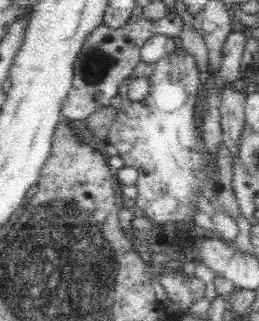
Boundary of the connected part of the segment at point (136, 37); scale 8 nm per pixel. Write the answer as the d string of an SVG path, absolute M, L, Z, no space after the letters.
M163 16L159 20L146 20L128 18L120 28L111 28L109 25L97 25L88 34L87 40L83 42L79 56L75 60L75 75L72 80L72 90L63 102L61 115L67 120L74 120L77 124L85 122L86 118L100 112L104 107L109 107L111 99L119 95L119 87L131 76L133 69L140 64L140 50L147 39L155 35L167 35L175 38L182 31L181 16Z

